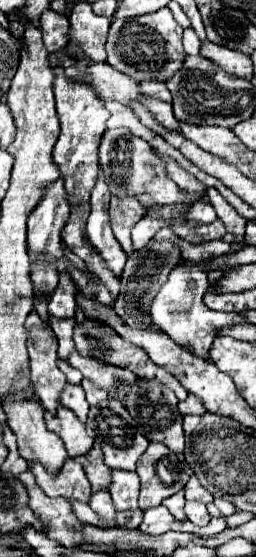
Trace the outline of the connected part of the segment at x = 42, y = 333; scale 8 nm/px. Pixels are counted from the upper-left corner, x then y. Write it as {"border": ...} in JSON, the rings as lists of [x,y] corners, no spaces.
{"border":[[[36,311],[28,315],[26,331],[28,331],[32,387],[34,391],[38,391],[42,407],[50,413],[56,413],[56,407],[60,403],[60,393],[66,385],[66,377],[58,369],[58,355],[56,355],[58,341],[50,325],[44,323]]]}

